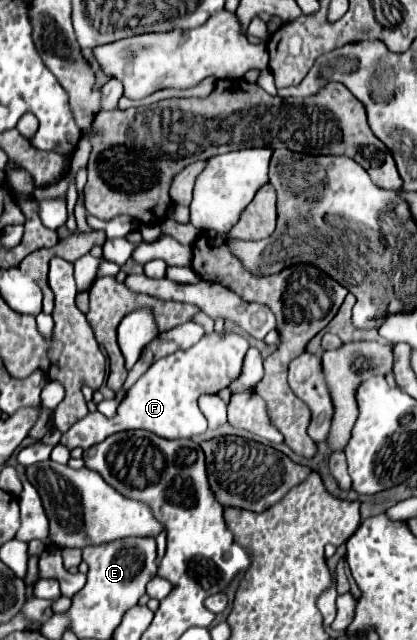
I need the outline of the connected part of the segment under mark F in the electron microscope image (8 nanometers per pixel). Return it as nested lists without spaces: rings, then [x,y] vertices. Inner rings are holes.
[[[212,334],[184,352],[168,354],[166,358],[156,360],[146,370],[146,376],[126,392],[116,416],[106,418],[100,412],[92,412],[84,420],[74,424],[66,434],[62,434],[60,442],[70,450],[76,446],[86,450],[94,444],[100,444],[110,434],[136,428],[150,430],[162,438],[192,438],[196,434],[202,434],[208,424],[198,408],[198,396],[218,394],[222,388],[226,388],[240,374],[246,350],[248,342],[238,334]]]

